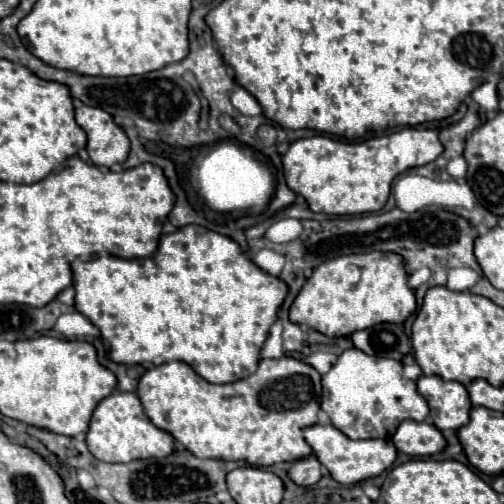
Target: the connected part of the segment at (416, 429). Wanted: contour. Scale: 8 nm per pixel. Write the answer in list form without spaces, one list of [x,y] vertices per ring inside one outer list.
[[[403,421],[393,435],[393,443],[397,451],[413,455],[413,457],[427,457],[433,453],[443,451],[447,445],[443,433],[425,421]]]

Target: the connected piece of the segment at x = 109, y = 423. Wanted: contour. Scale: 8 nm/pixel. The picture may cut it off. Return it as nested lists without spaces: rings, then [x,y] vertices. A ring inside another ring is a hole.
[[[115,391],[97,405],[87,431],[87,447],[99,461],[129,463],[135,459],[171,455],[175,451],[175,437],[151,423],[135,393]]]

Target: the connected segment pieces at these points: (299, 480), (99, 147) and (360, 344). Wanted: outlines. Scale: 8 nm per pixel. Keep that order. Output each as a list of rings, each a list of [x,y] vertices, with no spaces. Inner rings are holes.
[[[309,455],[305,459],[299,459],[295,463],[291,463],[289,467],[289,477],[297,483],[297,485],[303,485],[303,487],[311,487],[315,485],[323,473],[321,473],[321,463],[315,455]]]
[[[83,105],[75,111],[75,121],[87,133],[87,153],[99,167],[123,163],[129,153],[129,139],[125,131],[113,121],[113,115],[101,107]]]
[[[381,323],[371,329],[363,329],[351,335],[357,349],[367,355],[389,357],[401,361],[407,353],[411,353],[411,341],[403,331],[403,325]]]

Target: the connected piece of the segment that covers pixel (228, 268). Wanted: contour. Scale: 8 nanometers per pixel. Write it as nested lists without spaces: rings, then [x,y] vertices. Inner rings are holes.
[[[185,225],[171,235],[163,235],[153,257],[77,257],[71,269],[75,281],[75,309],[101,329],[101,337],[109,343],[111,361],[125,365],[183,361],[209,383],[233,383],[257,369],[269,327],[277,321],[277,311],[289,291],[285,281],[261,271],[233,239],[201,225]]]

